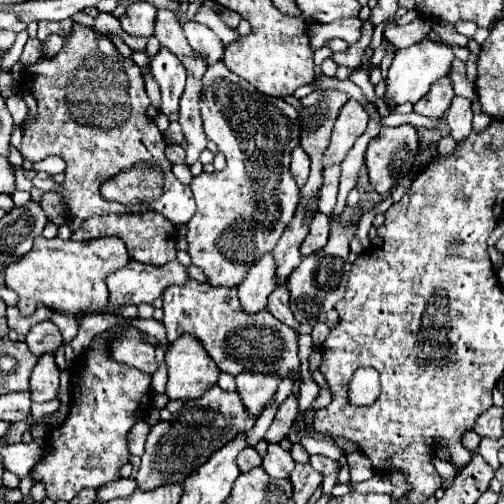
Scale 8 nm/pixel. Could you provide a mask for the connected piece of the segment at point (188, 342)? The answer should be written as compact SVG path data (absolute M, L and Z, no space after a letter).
M181 335L175 343L169 343L165 363L169 369L169 399L195 399L203 395L211 383L217 383L221 373L193 335Z

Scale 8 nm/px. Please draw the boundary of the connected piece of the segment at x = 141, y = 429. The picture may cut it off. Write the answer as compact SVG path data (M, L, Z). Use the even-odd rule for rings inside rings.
M141 419L139 423L135 423L135 427L129 431L129 453L131 455L143 455L143 447L145 447L145 439L147 439L147 433L149 433L149 425L145 419Z

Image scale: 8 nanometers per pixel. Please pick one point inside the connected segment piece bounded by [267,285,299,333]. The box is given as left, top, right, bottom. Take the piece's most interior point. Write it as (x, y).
(277, 306)

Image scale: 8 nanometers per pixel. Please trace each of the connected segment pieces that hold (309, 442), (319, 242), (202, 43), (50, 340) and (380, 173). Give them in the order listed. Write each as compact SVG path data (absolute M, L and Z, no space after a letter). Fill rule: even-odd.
M303 437L301 439L301 445L307 449L307 453L317 453L317 455L323 455L323 457L329 457L333 461L339 461L343 457L343 451L333 445L333 443L327 443L327 441L313 441L313 437Z
M315 213L309 233L307 233L305 241L301 243L301 249L299 249L301 255L307 257L307 255L323 249L327 243L327 237L329 237L329 217L323 213Z
M187 21L183 25L183 31L191 49L195 49L195 53L203 57L207 65L213 65L223 59L223 43L219 43L219 37L211 29L205 29L203 25Z
M43 321L39 325L33 325L25 337L25 343L29 345L31 353L37 357L41 357L43 353L55 353L61 341L63 341L61 333L59 333L57 325L53 325L51 321Z
M413 125L381 127L381 133L369 143L367 153L365 153L365 165L369 171L371 187L381 195L391 191L391 187L395 187L395 183L413 169L417 149L419 149L419 141L417 141L417 133Z

